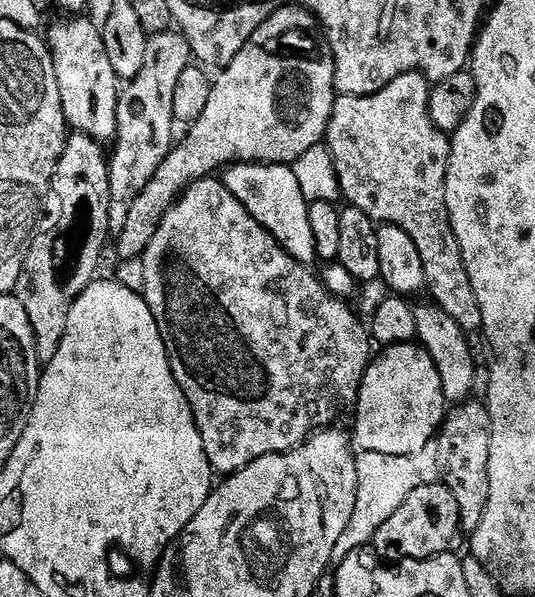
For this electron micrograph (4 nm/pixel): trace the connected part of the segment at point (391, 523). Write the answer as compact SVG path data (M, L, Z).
M443 484L418 488L406 496L406 504L378 528L374 539L374 550L381 559L396 564L410 558L436 558L439 554L455 551L456 541L462 535L460 509L454 492Z

